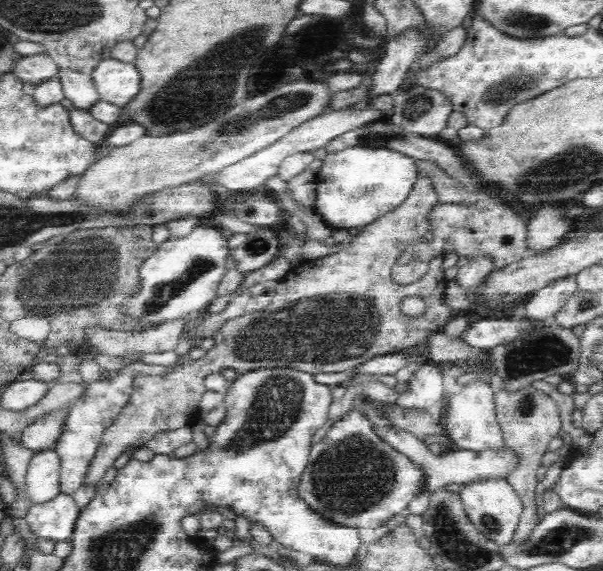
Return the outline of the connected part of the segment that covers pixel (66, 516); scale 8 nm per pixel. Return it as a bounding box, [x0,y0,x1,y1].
[25,493,79,541]

